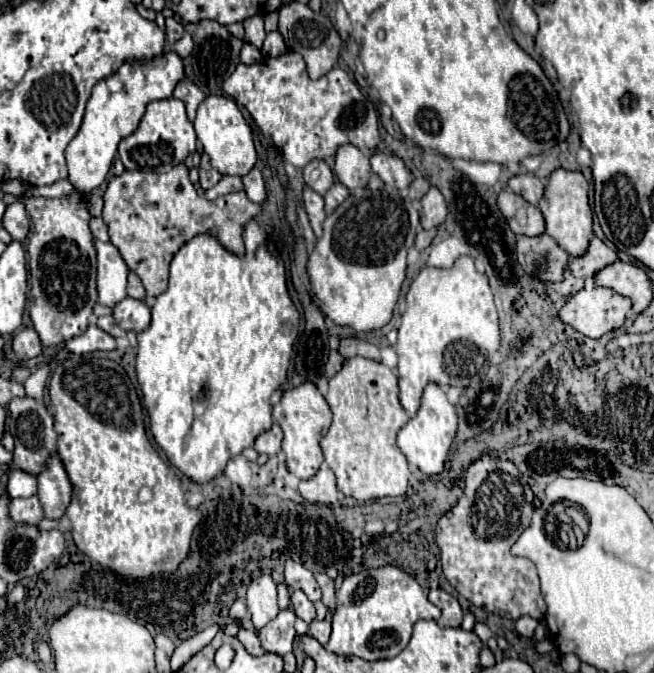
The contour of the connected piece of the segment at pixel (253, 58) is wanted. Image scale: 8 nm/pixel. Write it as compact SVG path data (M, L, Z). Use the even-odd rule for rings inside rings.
M243 43L243 49L240 52L240 62L245 65L253 65L259 61L261 61L261 51L257 49L257 47L253 47L251 43Z

